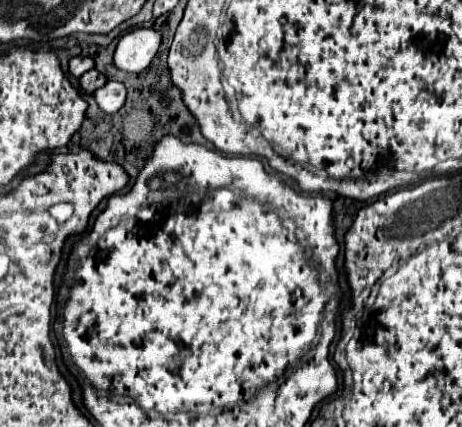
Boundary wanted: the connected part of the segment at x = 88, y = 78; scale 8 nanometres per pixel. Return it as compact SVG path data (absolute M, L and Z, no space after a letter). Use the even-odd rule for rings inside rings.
M88 70L86 74L82 74L80 78L80 88L86 92L86 94L92 94L96 88L104 86L106 84L106 78L102 74L98 74L96 70Z

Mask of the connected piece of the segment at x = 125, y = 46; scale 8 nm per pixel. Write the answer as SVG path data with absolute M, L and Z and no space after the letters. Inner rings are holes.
M138 28L124 34L114 52L114 66L124 72L142 72L160 48L162 36L150 28Z

